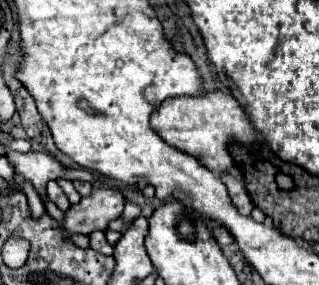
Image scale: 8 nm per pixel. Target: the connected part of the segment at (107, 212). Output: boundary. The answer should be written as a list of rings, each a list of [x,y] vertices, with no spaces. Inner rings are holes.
[[[93,186],[89,196],[83,196],[79,204],[71,206],[65,212],[63,228],[69,234],[91,234],[95,230],[107,230],[109,222],[121,216],[125,206],[125,198],[121,192]]]

